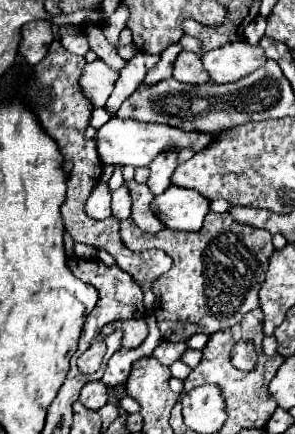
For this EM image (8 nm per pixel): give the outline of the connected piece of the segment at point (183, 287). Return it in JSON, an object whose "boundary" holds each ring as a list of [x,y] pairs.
{"boundary":[[[209,213],[203,229],[195,233],[185,233],[185,231],[173,231],[165,229],[161,233],[143,233],[131,217],[121,221],[121,239],[125,247],[131,251],[145,251],[145,249],[161,249],[173,259],[173,267],[161,275],[153,283],[153,293],[155,293],[155,317],[157,317],[157,327],[163,335],[165,341],[187,341],[195,333],[215,333],[225,327],[233,327],[239,323],[251,309],[257,309],[261,305],[259,301],[259,289],[265,281],[267,273],[267,261],[271,253],[275,251],[271,243],[271,233],[265,229],[257,229],[251,225],[243,225],[235,221],[229,213],[219,215],[219,213]]]}

